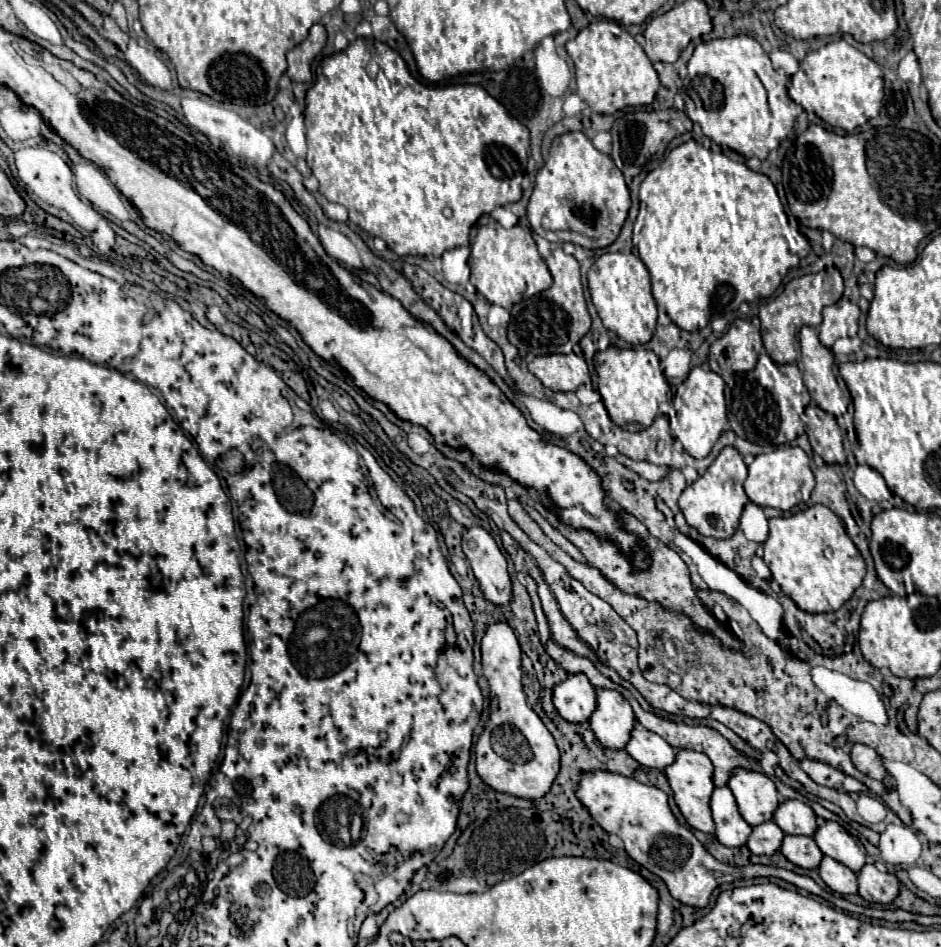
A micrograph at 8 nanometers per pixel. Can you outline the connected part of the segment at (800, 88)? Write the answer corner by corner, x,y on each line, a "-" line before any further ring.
844,39
832,41
824,47
820,47
818,51
810,51
804,57
804,61
800,63
800,71
791,77
788,94
794,102
803,107
810,123
820,125
839,135
853,134
868,119
878,117
878,111
882,107
882,97
884,97
882,69
870,57
866,57
864,53
854,49

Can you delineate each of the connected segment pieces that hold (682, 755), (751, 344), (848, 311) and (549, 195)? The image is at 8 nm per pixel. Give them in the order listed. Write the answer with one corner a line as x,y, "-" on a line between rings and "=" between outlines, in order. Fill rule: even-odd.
678,749
674,763
664,769
664,775
670,783
670,789
674,793
674,801
678,805
680,813
684,815
686,823
694,829
704,831
704,833
714,833
714,819
710,813
710,795
714,791
710,759
704,753
698,753
692,749
=
736,319
728,331
710,345
708,363
718,375
722,373
746,373
758,361
764,345
760,331
746,319
=
840,299
838,303
824,307
824,321
818,329
820,343
824,343
824,347
832,347
836,339
852,337
852,333
858,331
858,317
858,305
848,299
=
574,131
552,141
550,155
536,175
526,217
532,231
548,241
570,241
584,249
602,249
616,241
628,209
630,193
622,171
582,131

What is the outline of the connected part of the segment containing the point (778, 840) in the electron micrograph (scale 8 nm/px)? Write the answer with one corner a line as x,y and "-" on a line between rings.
774,821
768,823
760,823
760,827
754,827
746,847
754,853
754,855
772,855
780,849
784,839
784,833
780,831
780,827
776,827

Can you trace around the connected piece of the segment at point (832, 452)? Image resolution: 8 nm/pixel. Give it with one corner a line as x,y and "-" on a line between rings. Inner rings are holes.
808,405
804,413
808,420
805,433
814,453
818,453
826,463
846,463
842,433
836,419
818,405

